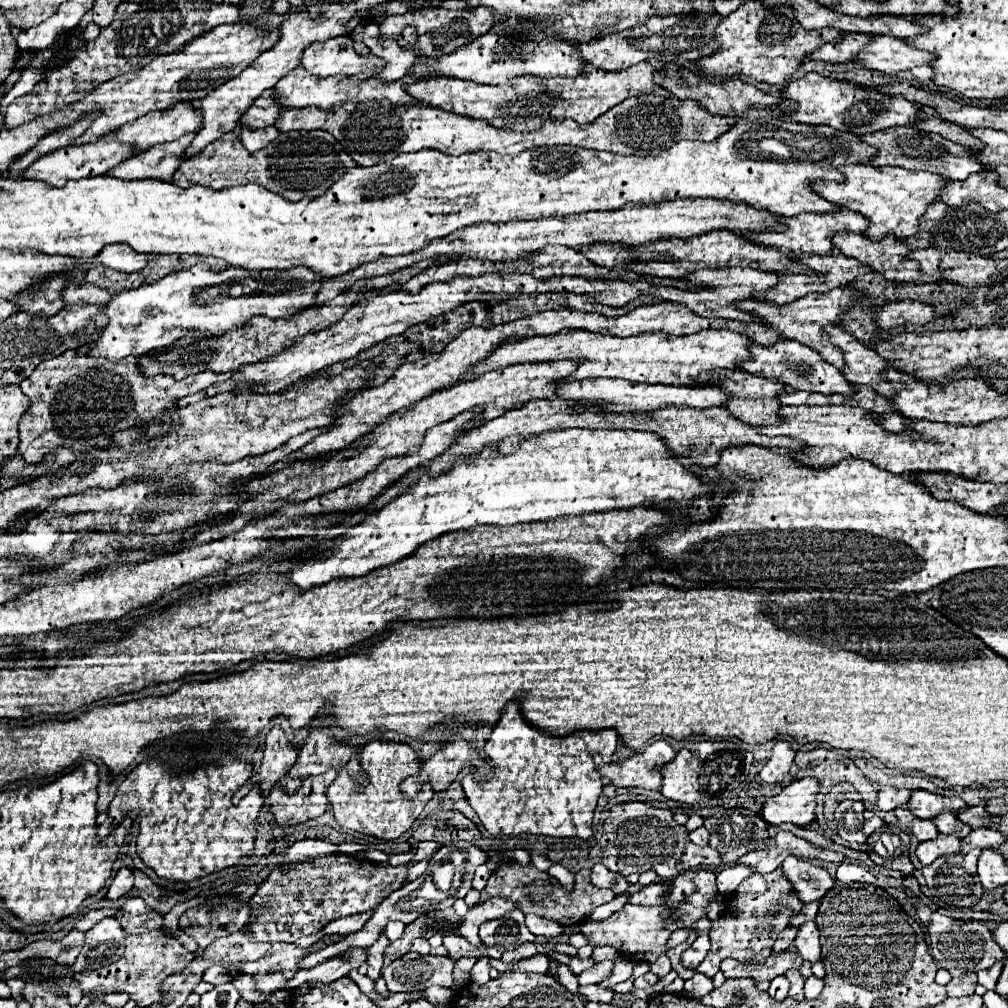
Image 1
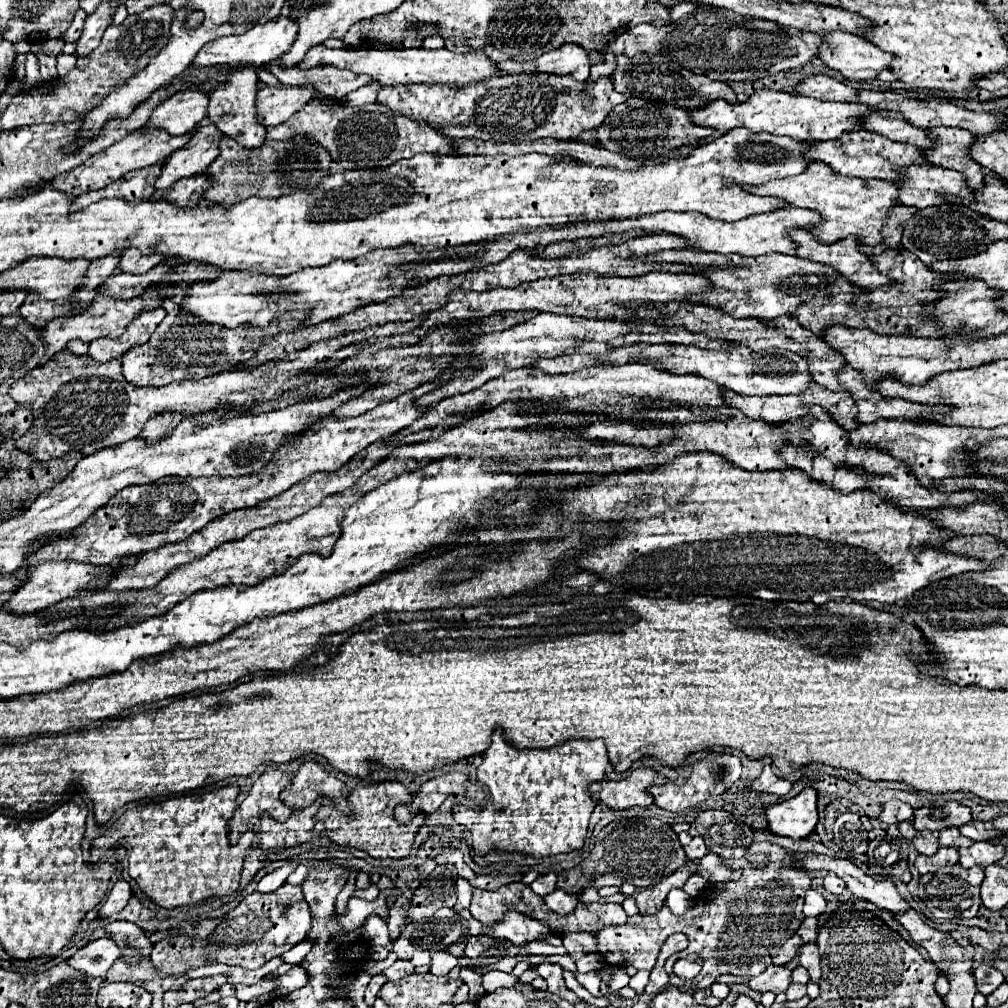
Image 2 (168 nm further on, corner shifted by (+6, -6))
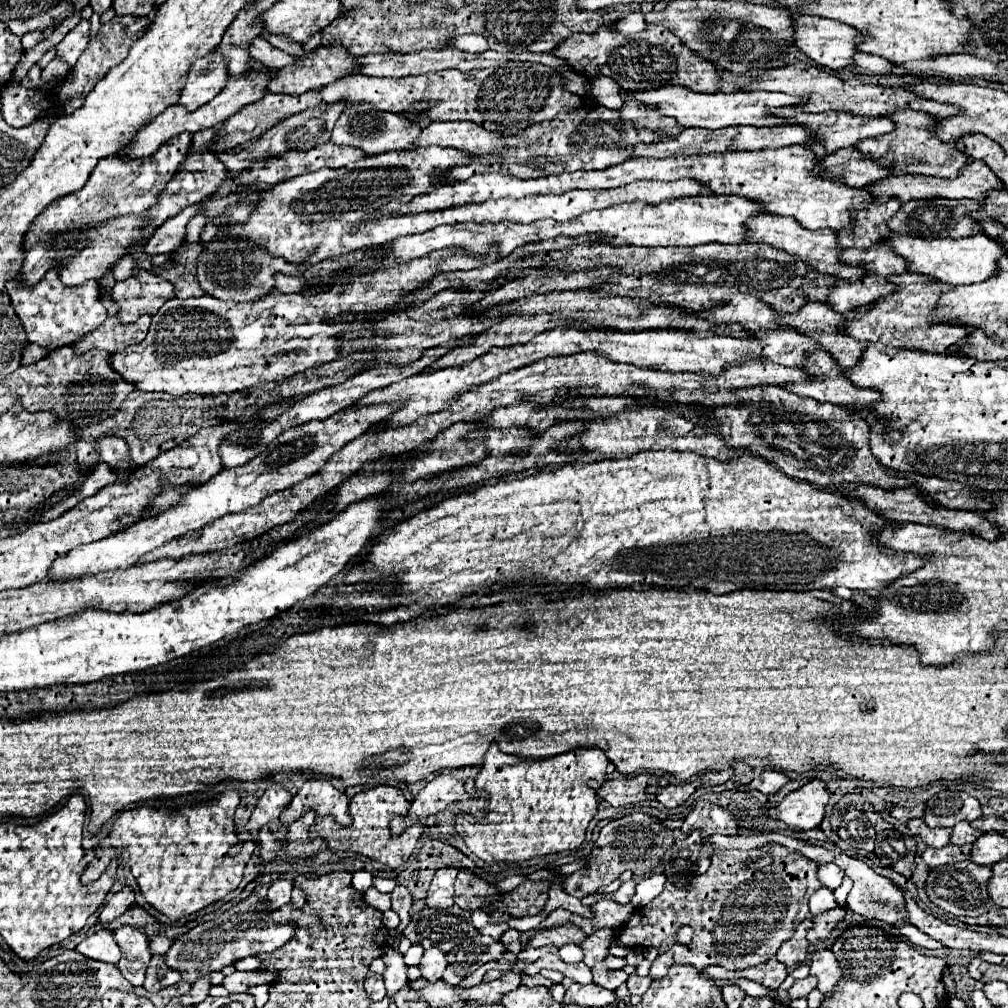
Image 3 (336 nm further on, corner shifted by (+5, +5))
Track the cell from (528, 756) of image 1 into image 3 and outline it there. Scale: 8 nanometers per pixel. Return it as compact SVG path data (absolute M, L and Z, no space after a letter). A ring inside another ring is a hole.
M493 743L475 779L475 789L485 795L487 809L481 813L481 819L477 815L459 817L455 831L487 865L491 865L491 859L499 863L523 863L539 855L577 849L585 841L587 825L599 805L587 781L595 779L603 783L607 765L607 755L601 749L575 749L535 761L501 753Z

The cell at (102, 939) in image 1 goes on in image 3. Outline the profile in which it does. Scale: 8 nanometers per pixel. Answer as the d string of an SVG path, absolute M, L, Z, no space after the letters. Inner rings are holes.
M97 931L89 937L85 937L79 945L77 951L89 959L97 959L97 961L105 961L105 963L119 963L121 959L121 949L115 943L113 933L109 931Z

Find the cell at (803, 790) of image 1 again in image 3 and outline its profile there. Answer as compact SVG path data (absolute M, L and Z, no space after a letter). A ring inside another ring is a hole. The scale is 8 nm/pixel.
M815 779L789 793L777 807L769 809L771 819L779 819L793 829L815 829L825 817L829 791L823 781Z

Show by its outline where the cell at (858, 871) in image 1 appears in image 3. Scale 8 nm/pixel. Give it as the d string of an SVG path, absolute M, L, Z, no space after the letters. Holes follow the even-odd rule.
M833 863L819 865L819 879L821 879L821 883L823 883L825 887L829 887L831 891L841 885L843 875L845 875L845 873L843 873L837 865L833 865Z

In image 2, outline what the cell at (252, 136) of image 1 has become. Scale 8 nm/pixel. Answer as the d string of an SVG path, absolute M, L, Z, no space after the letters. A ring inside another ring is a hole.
M244 68L244 72L238 72L228 80L228 84L220 86L216 92L210 94L208 102L208 120L220 128L222 134L234 138L244 148L258 148L266 142L266 128L258 124L254 100L258 92L258 72L254 68Z

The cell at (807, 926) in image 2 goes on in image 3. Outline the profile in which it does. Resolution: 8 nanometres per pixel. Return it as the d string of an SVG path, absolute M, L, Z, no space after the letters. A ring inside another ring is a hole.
M833 909L833 911L827 911L823 915L817 915L813 917L813 929L807 933L807 941L809 945L815 945L819 941L825 941L831 937L831 931L845 919L845 909Z

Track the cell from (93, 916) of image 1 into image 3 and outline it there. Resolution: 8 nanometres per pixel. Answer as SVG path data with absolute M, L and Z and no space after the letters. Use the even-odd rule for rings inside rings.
M129 925L121 927L115 931L115 941L119 943L123 957L119 961L119 971L123 973L123 977L131 983L131 985L143 985L145 979L145 969L151 961L151 953L149 953L149 939L137 931L131 929Z

